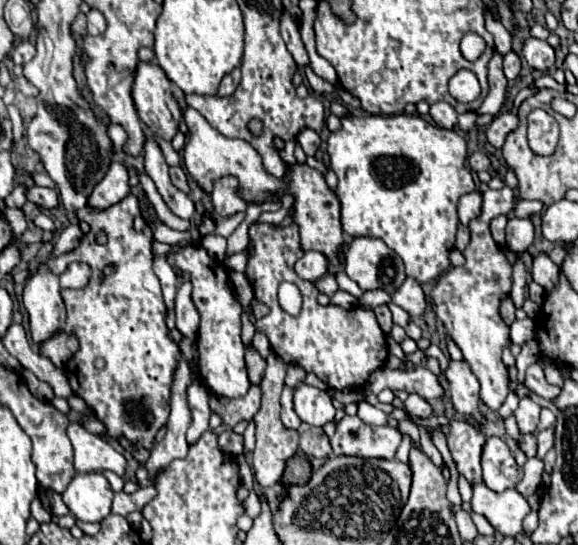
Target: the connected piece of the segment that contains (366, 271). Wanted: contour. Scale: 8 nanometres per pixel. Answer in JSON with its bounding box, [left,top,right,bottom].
[344,237,406,293]

